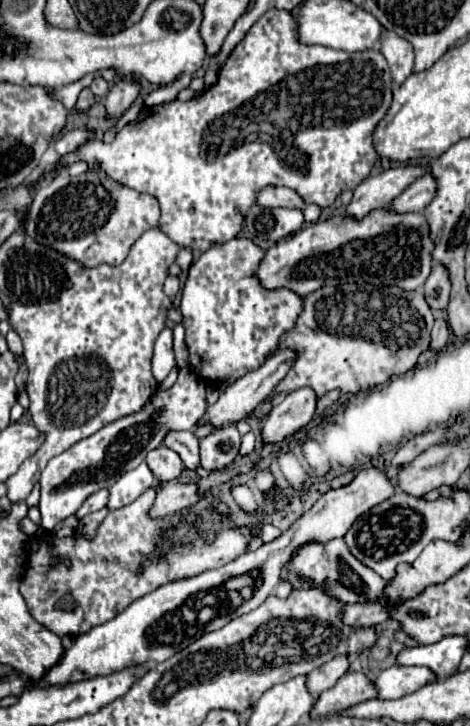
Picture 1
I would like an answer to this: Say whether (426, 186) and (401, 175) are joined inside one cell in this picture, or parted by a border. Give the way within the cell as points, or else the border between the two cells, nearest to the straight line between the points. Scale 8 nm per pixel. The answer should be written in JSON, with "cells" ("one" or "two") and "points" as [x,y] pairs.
{"cells":"two","points":[[391,205],[410,184],[413,184],[418,178],[431,171]]}

